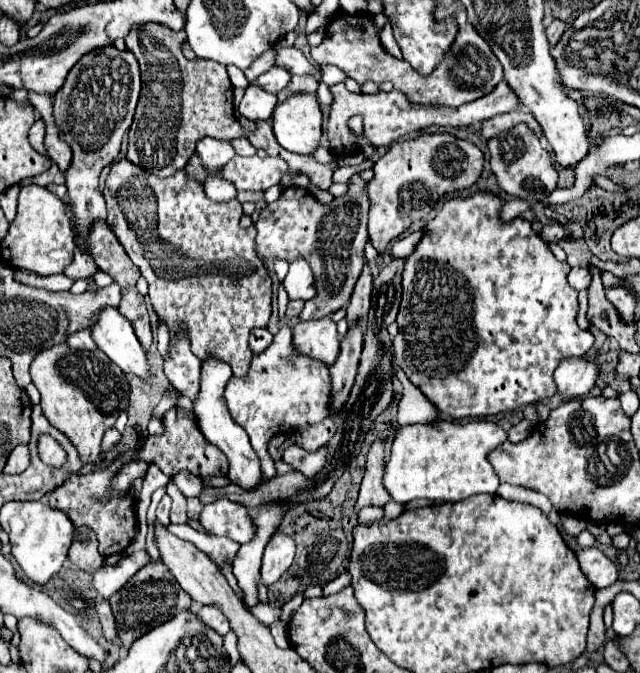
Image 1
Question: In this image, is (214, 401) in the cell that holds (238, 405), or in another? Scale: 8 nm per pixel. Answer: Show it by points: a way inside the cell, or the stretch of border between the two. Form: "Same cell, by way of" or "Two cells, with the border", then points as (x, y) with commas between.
Two cells, with the border (232, 376), (224, 390), (226, 408), (229, 410), (230, 416), (249, 436), (253, 451), (258, 455), (258, 460), (260, 460), (262, 481)

